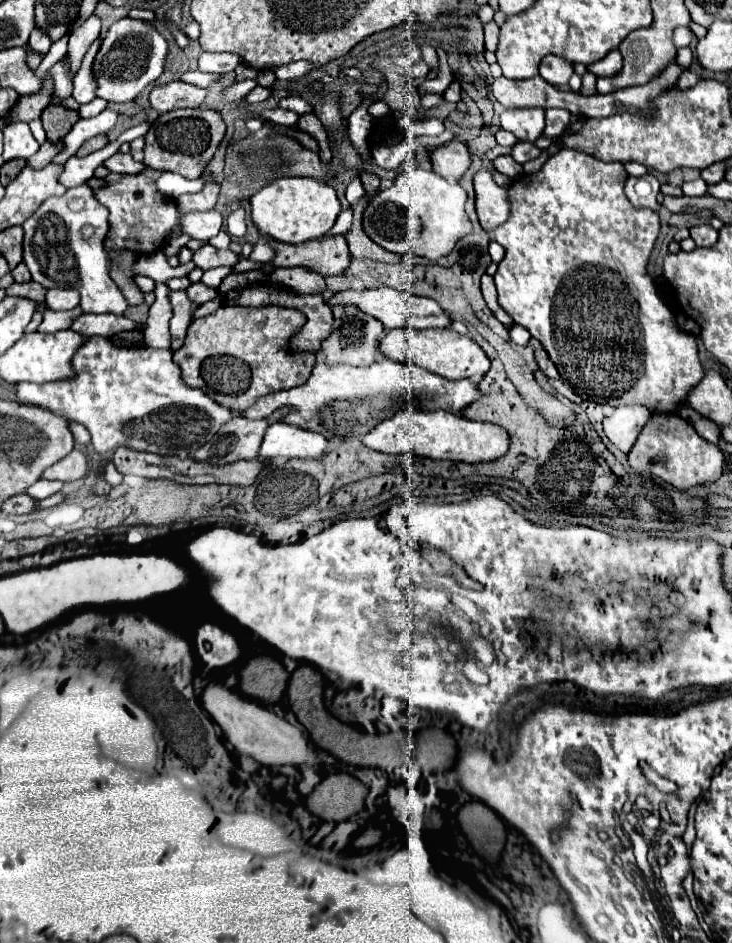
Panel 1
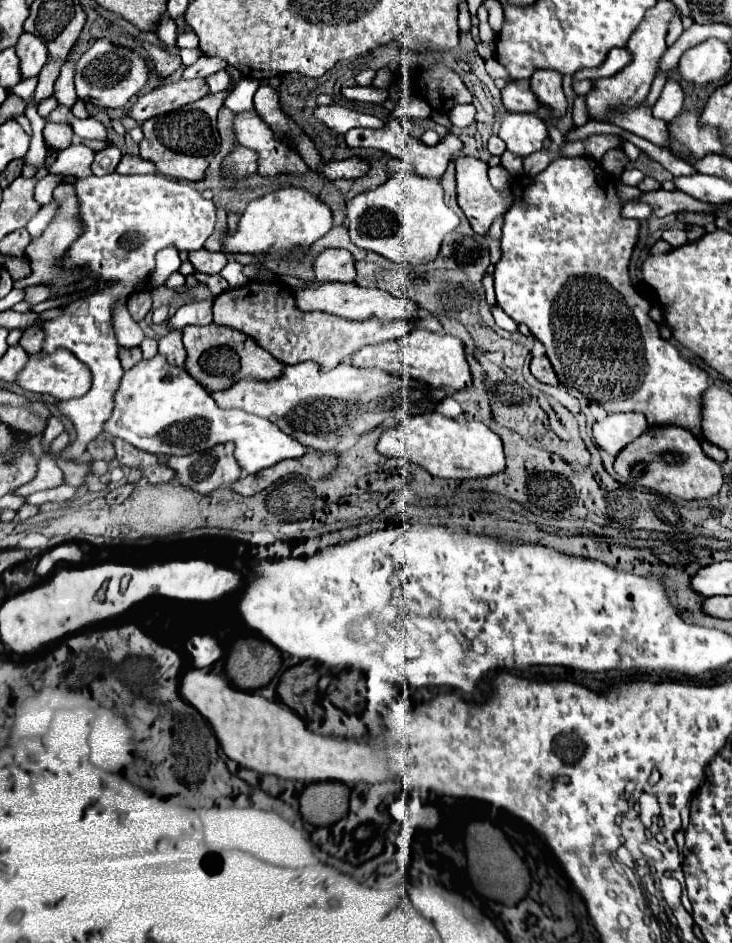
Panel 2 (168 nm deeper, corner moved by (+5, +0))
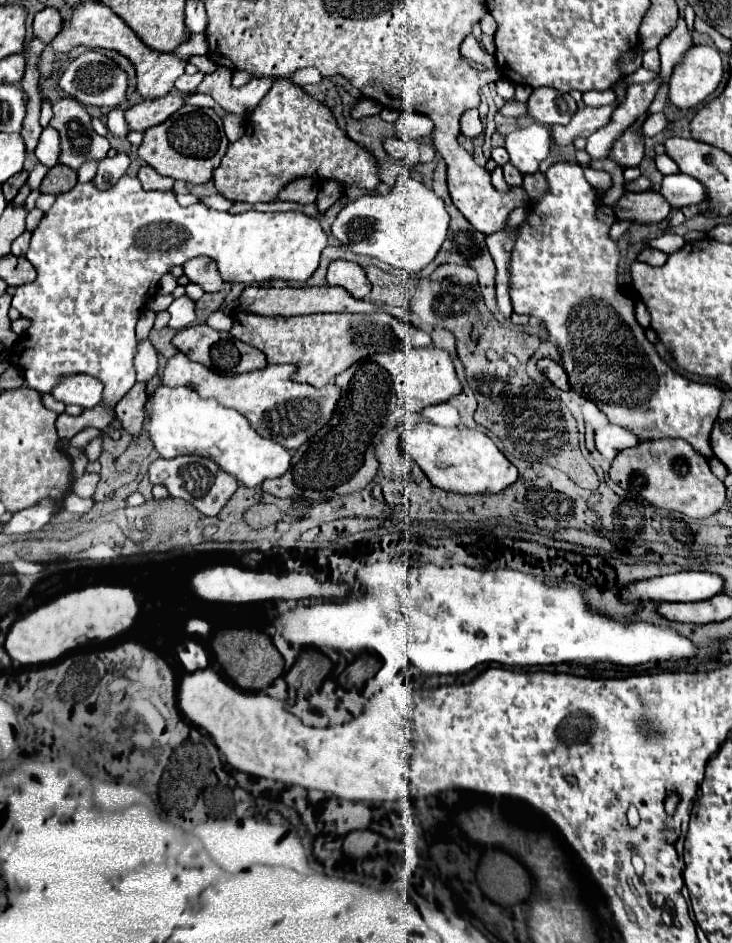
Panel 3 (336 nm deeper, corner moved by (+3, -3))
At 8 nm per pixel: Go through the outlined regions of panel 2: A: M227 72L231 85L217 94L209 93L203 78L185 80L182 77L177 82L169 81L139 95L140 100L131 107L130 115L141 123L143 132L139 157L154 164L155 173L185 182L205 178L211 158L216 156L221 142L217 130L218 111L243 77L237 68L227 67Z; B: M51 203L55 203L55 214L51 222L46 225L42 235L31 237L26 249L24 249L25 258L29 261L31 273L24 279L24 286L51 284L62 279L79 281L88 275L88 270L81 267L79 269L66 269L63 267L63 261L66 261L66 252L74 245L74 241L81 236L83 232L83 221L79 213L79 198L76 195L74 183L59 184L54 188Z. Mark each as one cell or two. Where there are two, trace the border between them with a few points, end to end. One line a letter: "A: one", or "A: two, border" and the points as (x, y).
A: two, border (209, 93), (181, 108), (150, 117), (141, 123)
B: one

